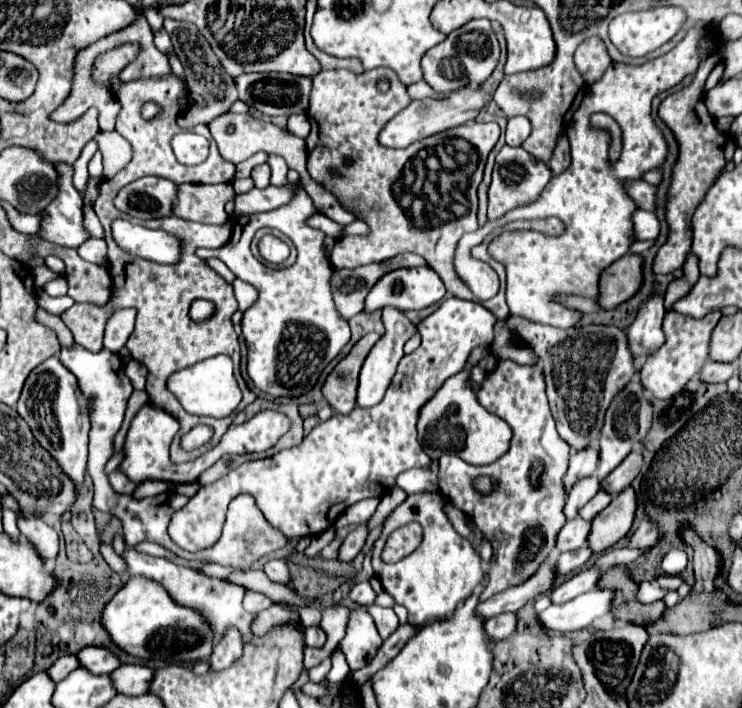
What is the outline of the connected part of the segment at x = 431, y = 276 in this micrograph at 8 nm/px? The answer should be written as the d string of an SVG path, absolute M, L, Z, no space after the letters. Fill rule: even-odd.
M418 266L418 268L400 268L400 270L392 270L388 274L384 274L376 286L370 290L370 294L366 296L366 312L374 312L380 310L384 306L394 306L398 310L422 310L428 308L436 302L440 302L446 296L446 288L440 280L440 276L428 268L428 266Z

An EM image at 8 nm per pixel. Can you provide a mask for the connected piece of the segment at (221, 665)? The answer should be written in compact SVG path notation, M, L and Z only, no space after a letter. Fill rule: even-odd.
M230 626L224 634L224 638L214 646L214 652L210 656L210 666L212 670L224 670L230 668L234 664L234 660L238 660L238 656L242 656L242 634L238 632L238 628Z

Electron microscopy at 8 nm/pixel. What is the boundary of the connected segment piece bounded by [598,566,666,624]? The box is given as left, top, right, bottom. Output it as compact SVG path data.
M628 566L608 568L602 574L598 586L600 588L612 588L616 592L614 616L620 620L628 620L632 624L648 624L648 622L658 620L662 616L662 612L666 610L666 604L662 600L652 602L652 604L642 604L636 598L638 584L632 580Z

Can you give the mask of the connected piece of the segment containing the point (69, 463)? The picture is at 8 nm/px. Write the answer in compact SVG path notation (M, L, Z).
M48 358L30 372L18 400L18 414L28 422L42 448L46 448L76 486L80 486L88 460L90 404L88 398L82 396L78 380L60 364L58 358Z

